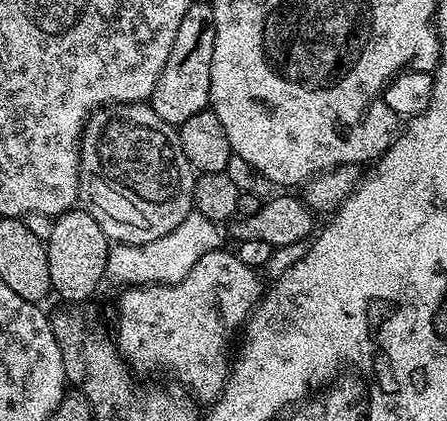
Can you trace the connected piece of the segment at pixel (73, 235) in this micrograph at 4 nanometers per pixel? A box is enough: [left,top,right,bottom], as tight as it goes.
[49,208,109,304]

